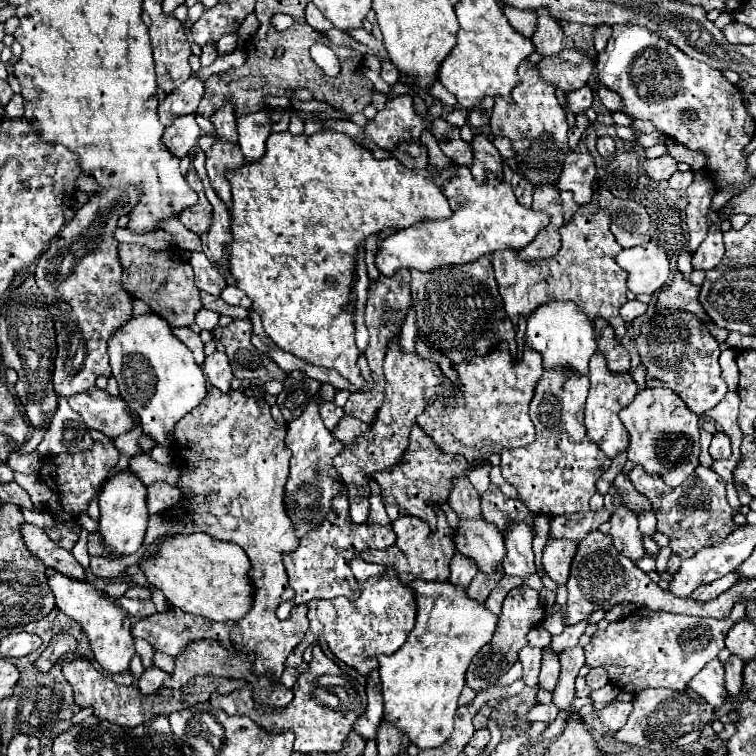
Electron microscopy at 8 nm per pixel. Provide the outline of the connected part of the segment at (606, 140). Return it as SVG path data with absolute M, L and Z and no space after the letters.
M599 137L597 139L597 151L601 157L615 155L615 141L611 137Z

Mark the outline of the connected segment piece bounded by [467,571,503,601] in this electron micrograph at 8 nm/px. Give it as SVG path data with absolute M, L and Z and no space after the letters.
M481 571L479 575L473 579L473 585L467 587L469 597L477 599L477 601L485 601L487 595L493 591L493 587L499 583L499 579L503 577L503 571L493 571L489 577L485 577Z

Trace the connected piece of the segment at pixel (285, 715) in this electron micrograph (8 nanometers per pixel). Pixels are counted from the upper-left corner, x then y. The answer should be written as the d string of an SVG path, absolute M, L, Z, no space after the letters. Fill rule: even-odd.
M319 645L313 647L313 661L309 663L307 671L303 671L293 685L295 699L287 707L267 707L257 705L251 709L251 719L261 725L267 731L293 731L295 733L295 751L299 753L311 753L311 751L323 751L333 753L341 751L343 741L347 733L351 731L355 719L365 711L367 695L365 687L347 675L343 669L331 661ZM345 683L345 687L341 685Z

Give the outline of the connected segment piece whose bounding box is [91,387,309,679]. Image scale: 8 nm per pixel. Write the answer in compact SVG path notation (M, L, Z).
M209 387L207 395L199 403L199 407L193 409L189 415L185 415L175 425L175 431L173 431L175 439L171 443L171 451L179 453L175 457L175 463L179 463L179 467L181 467L179 489L189 499L189 503L187 505L179 503L173 509L169 509L169 519L167 519L167 511L151 515L145 541L134 554L115 559L115 561L107 561L103 557L91 559L91 573L97 579L115 579L128 566L138 564L145 551L151 549L153 541L157 541L159 535L167 535L167 533L187 533L189 535L195 531L203 531L211 537L237 543L249 557L249 563L251 563L249 579L255 587L255 593L253 593L253 605L251 605L249 613L243 615L239 621L235 621L235 625L231 627L231 641L233 641L235 649L241 649L241 651L253 655L253 667L255 667L257 675L273 675L273 679L281 677L287 655L305 637L305 633L309 629L307 605L295 605L291 611L291 617L285 621L277 619L277 615L275 615L275 609L279 607L279 603L293 597L293 589L289 587L281 555L285 551L293 551L293 547L297 547L297 543L299 543L299 539L295 535L295 525L291 523L289 515L285 513L285 501L283 501L285 483L289 479L289 459L291 459L291 453L285 447L285 435L287 435L287 425L279 425L277 421L271 419L269 405L265 403L265 399L247 397L239 389L221 393L217 387Z

